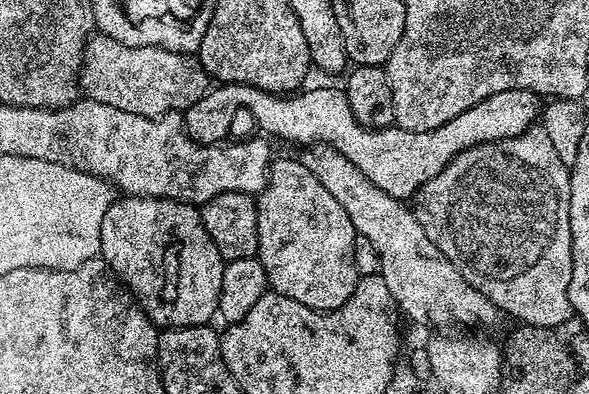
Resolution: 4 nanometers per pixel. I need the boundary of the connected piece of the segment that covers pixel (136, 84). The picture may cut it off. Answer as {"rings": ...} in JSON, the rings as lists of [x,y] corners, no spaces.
{"rings":[[[109,34],[91,35],[80,73],[80,92],[87,100],[128,110],[128,114],[160,117],[169,112],[185,113],[211,87],[211,77],[193,55],[156,46],[128,46]]]}

